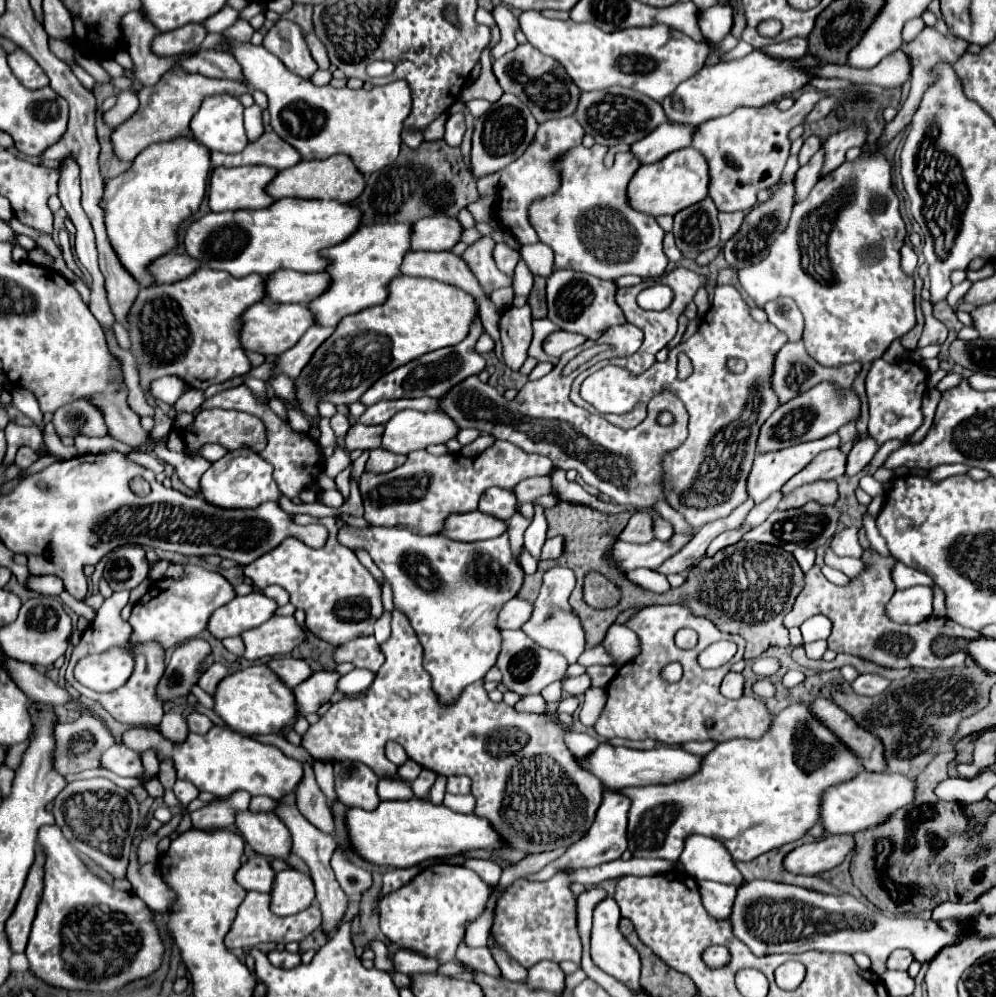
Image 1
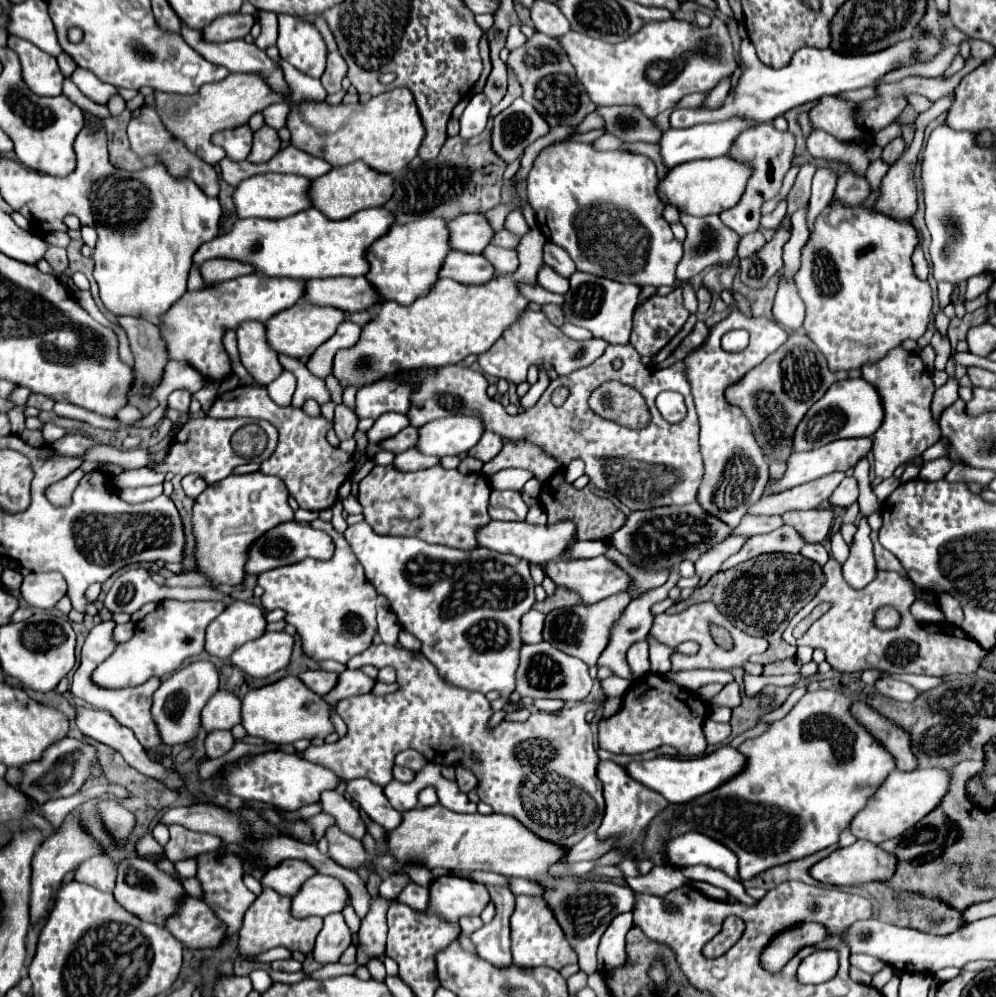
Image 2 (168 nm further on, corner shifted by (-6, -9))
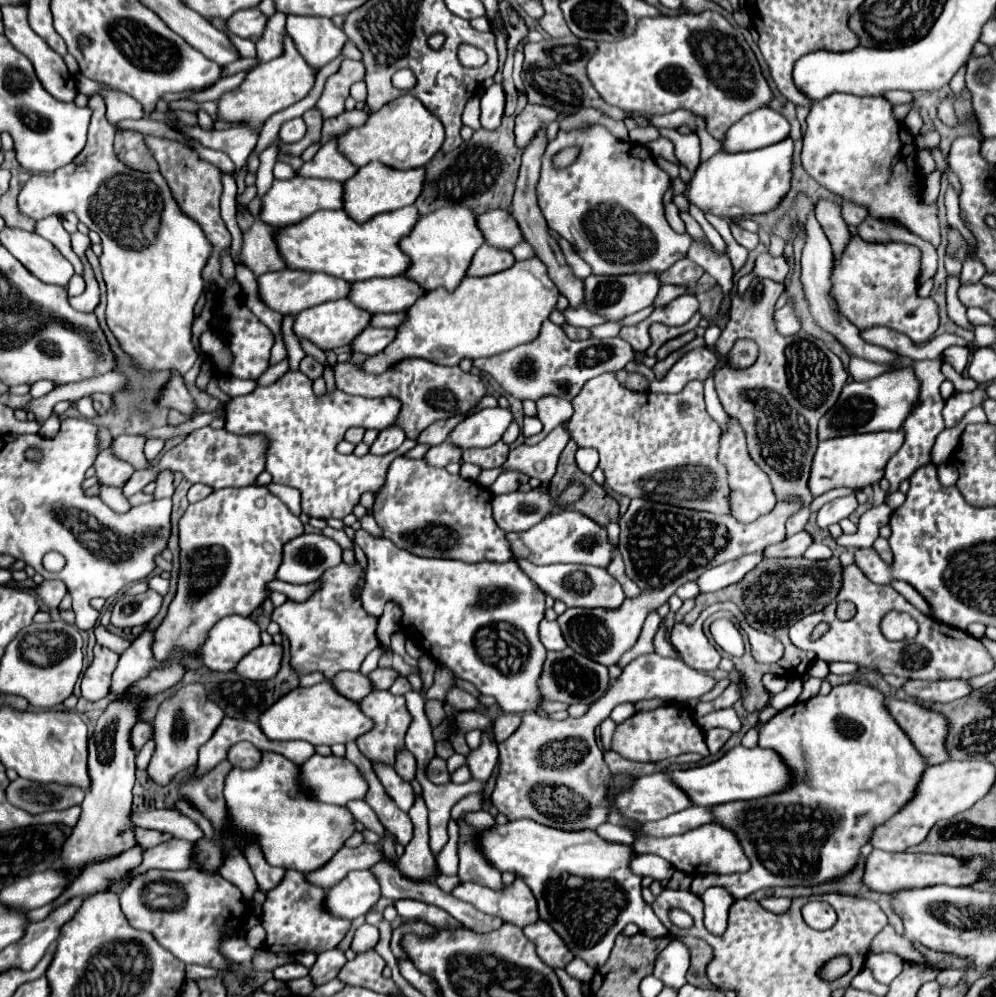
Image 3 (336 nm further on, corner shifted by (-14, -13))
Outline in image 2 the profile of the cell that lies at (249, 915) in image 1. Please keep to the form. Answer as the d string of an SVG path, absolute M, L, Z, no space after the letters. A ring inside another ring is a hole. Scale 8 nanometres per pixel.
M263 888L263 892L255 898L255 902L247 908L243 918L243 928L239 932L239 954L261 954L275 946L285 946L287 950L299 950L303 954L309 954L313 950L315 938L319 930L323 928L323 922L319 916L309 916L303 920L297 920L291 916L291 896L281 896L271 888Z

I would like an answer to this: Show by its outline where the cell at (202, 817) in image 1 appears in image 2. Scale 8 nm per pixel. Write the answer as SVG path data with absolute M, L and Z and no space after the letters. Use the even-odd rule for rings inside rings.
M169 826L169 832L171 832L171 838L163 848L165 848L167 860L171 862L197 858L199 854L213 852L215 848L221 846L221 840L217 840L217 836L203 836L183 826Z

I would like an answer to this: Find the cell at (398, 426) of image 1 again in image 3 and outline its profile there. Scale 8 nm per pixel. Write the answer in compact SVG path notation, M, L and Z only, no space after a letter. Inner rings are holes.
M483 408L463 418L449 436L449 442L461 450L487 448L501 440L507 426L513 422L513 414L507 408Z

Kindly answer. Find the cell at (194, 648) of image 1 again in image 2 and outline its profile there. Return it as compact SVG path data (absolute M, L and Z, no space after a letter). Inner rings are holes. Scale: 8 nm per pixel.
M207 660L193 662L187 668L173 672L153 694L151 716L153 716L153 722L157 726L161 744L165 744L165 746L187 746L187 744L191 744L199 734L201 710L209 702L209 698L215 694L217 688L219 688L217 668Z

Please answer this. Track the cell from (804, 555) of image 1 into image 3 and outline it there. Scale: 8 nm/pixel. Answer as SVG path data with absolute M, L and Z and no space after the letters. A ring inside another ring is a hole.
M811 544L807 550L805 550L805 554L803 554L805 558L811 558L811 560L827 560L829 556L833 556L831 554L831 550L825 546L825 544Z

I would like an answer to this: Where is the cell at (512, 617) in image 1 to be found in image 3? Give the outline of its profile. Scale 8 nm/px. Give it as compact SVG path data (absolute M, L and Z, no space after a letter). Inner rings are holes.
M541 620L539 624L539 638L541 638L541 644L547 648L547 650L563 650L567 644L561 636L561 630L559 630L559 624L557 622L551 622L551 620Z

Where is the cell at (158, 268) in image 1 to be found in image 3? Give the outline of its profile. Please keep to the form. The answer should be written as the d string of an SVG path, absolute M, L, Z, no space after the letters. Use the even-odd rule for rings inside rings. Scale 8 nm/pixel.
M255 222L247 232L243 232L239 262L247 266L251 272L255 272L255 276L285 268L285 262L281 260L273 240L271 226Z

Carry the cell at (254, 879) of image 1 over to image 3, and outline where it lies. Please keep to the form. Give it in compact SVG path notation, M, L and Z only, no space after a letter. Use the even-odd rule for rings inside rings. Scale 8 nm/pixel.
M361 844L357 848L343 846L327 864L323 864L323 868L317 868L315 872L307 872L305 878L309 884L315 884L317 888L329 890L351 870L371 868L381 858L383 858L381 844Z

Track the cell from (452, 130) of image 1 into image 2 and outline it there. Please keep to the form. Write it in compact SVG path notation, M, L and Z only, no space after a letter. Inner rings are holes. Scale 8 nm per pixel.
M483 92L475 94L469 100L469 104L467 104L467 108L465 108L463 116L461 116L459 136L465 136L465 140L469 140L469 138L481 134L485 130L485 126L487 126L489 112L491 112L491 102L487 100L487 96Z

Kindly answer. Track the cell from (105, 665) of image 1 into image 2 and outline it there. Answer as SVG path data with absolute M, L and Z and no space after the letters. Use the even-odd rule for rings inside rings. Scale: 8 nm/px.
M161 602L155 612L147 614L137 624L135 636L129 642L119 644L113 654L103 664L99 664L93 676L95 684L103 684L103 688L139 686L153 676L161 678L163 674L175 672L187 658L199 656L203 652L205 628L223 610L223 602Z

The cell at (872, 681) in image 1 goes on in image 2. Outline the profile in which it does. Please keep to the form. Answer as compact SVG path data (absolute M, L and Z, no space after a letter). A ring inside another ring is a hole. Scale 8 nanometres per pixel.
M883 674L883 676L877 680L875 688L879 690L879 694L889 696L889 698L893 698L893 700L903 700L903 702L913 702L913 700L921 694L921 692L919 692L917 688L913 688L911 684L901 682L901 680L895 680L895 678L891 678L889 674Z

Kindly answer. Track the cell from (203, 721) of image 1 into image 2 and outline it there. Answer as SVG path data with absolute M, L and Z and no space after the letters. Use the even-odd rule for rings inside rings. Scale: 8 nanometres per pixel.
M219 730L219 732L211 732L205 738L205 748L207 748L207 756L209 758L219 758L223 754L227 754L235 744L235 738L231 732L227 730Z

